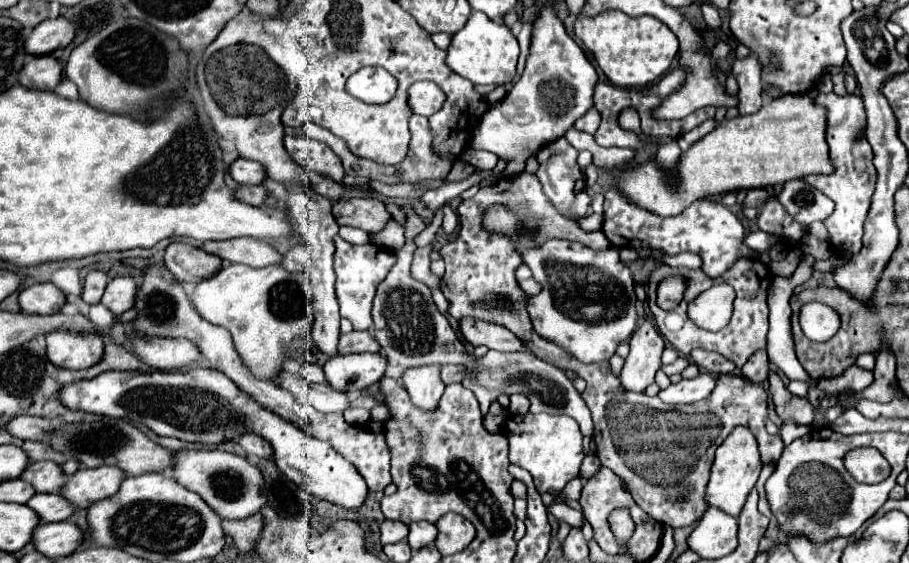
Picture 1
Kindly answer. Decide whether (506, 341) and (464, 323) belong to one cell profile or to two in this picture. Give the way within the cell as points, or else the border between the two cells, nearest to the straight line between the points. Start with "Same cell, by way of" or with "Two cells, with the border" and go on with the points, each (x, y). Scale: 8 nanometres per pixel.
Same cell, by way of (477, 338)

